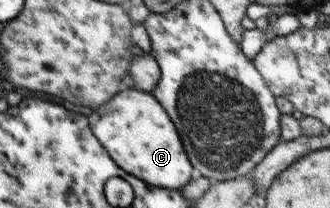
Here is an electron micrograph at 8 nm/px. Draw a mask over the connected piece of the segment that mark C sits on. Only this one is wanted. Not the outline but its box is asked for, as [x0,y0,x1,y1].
[88,87,193,189]

